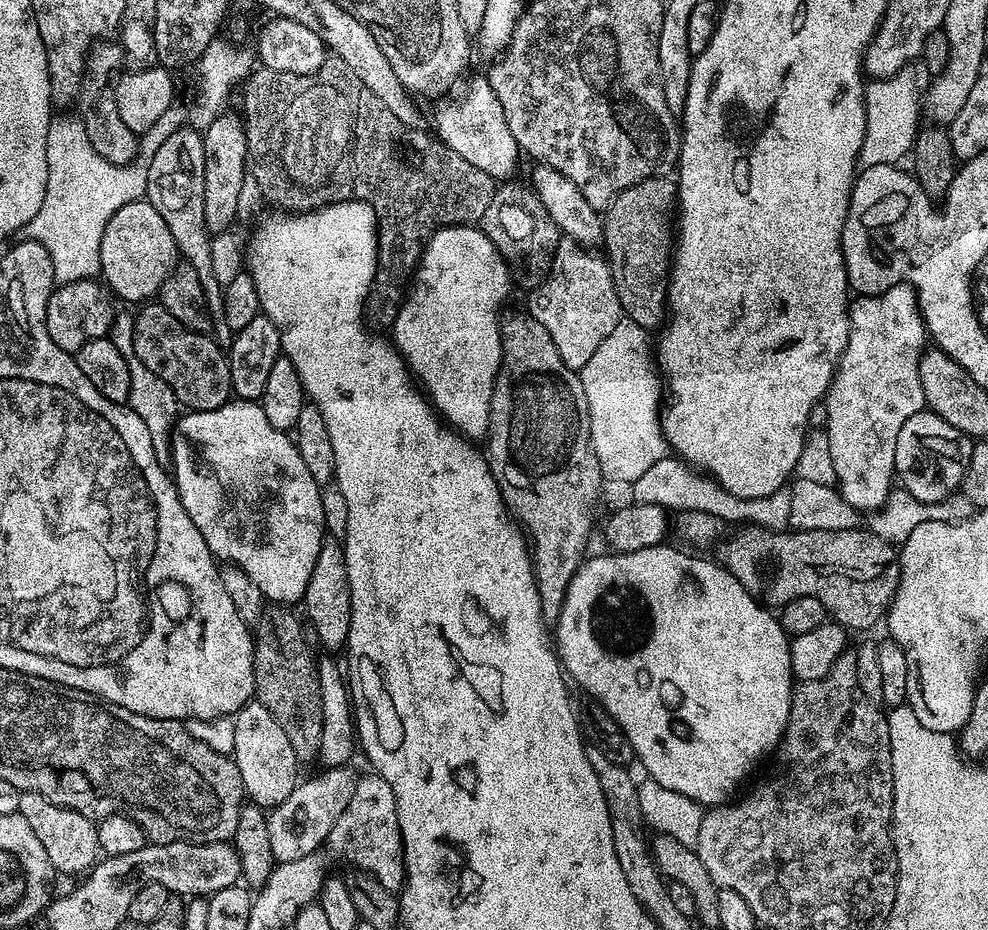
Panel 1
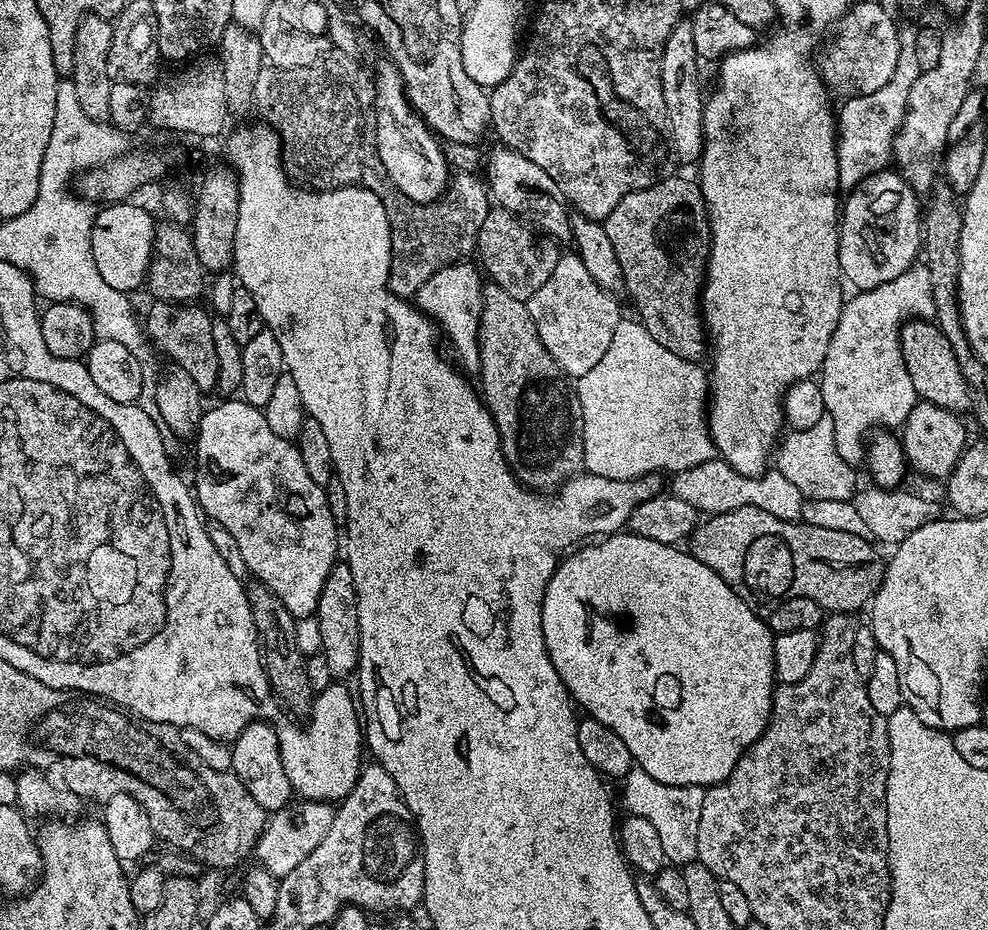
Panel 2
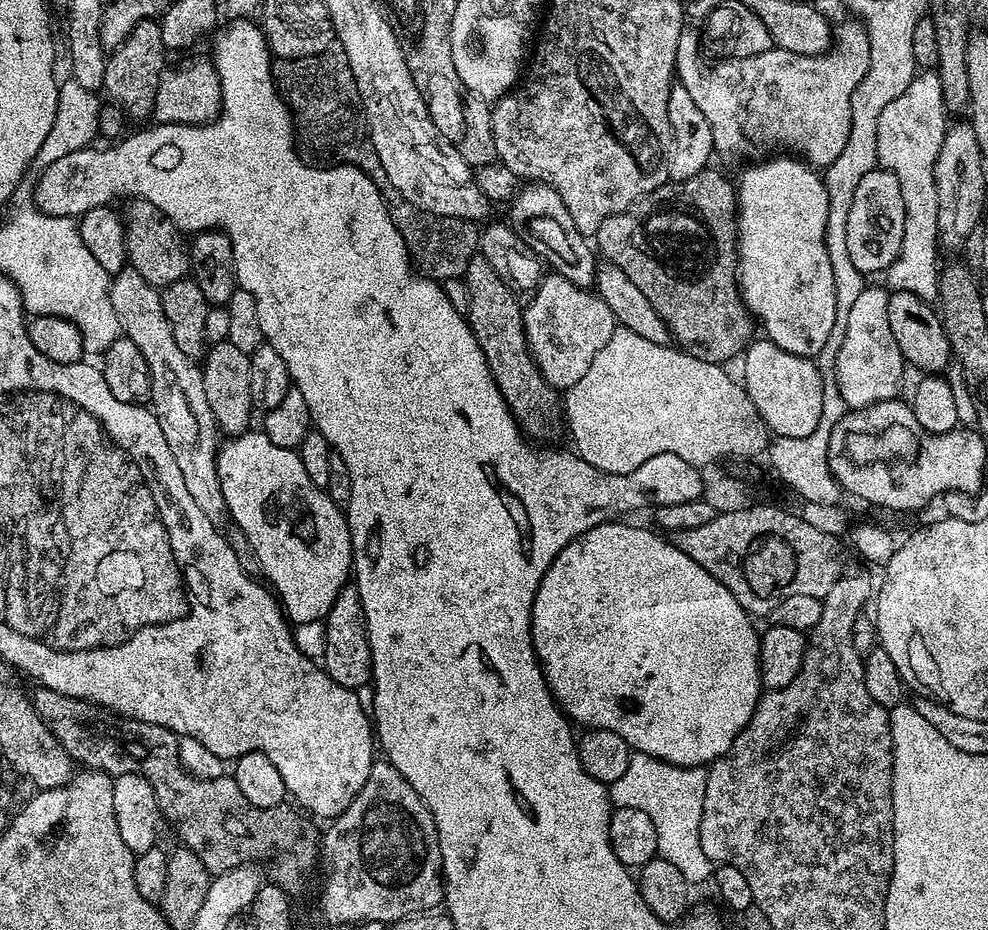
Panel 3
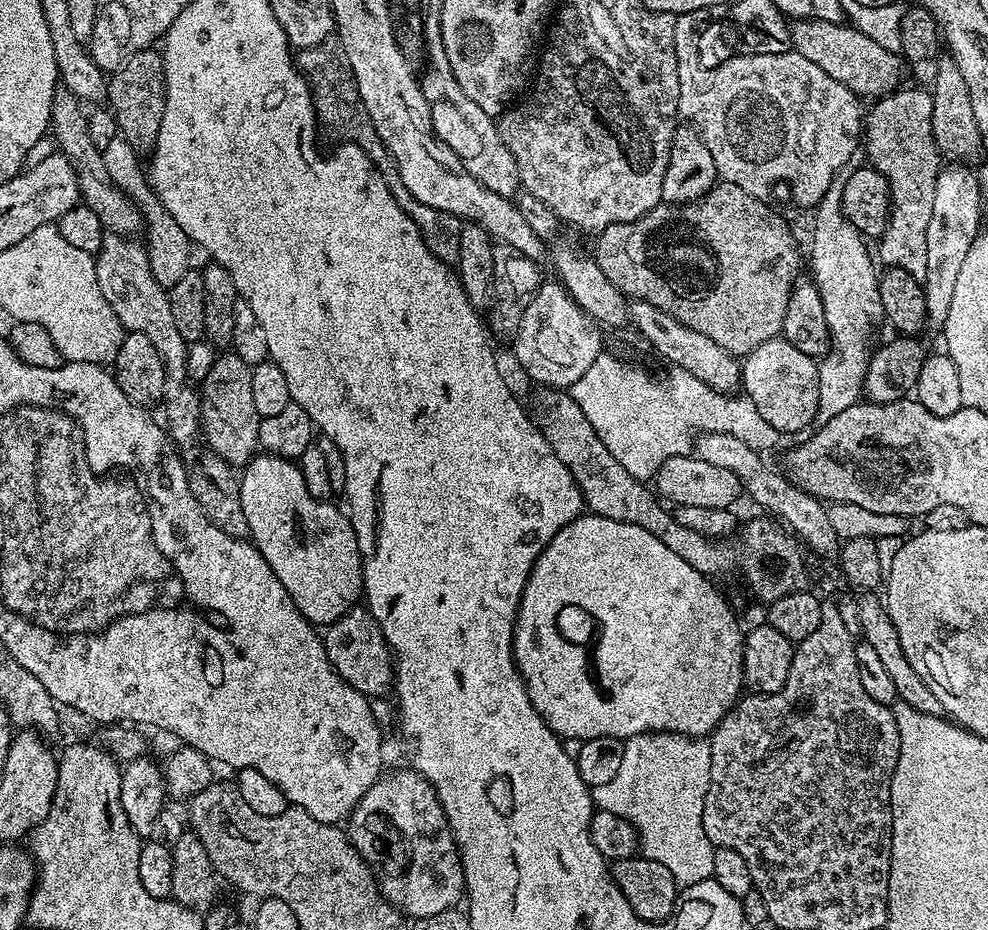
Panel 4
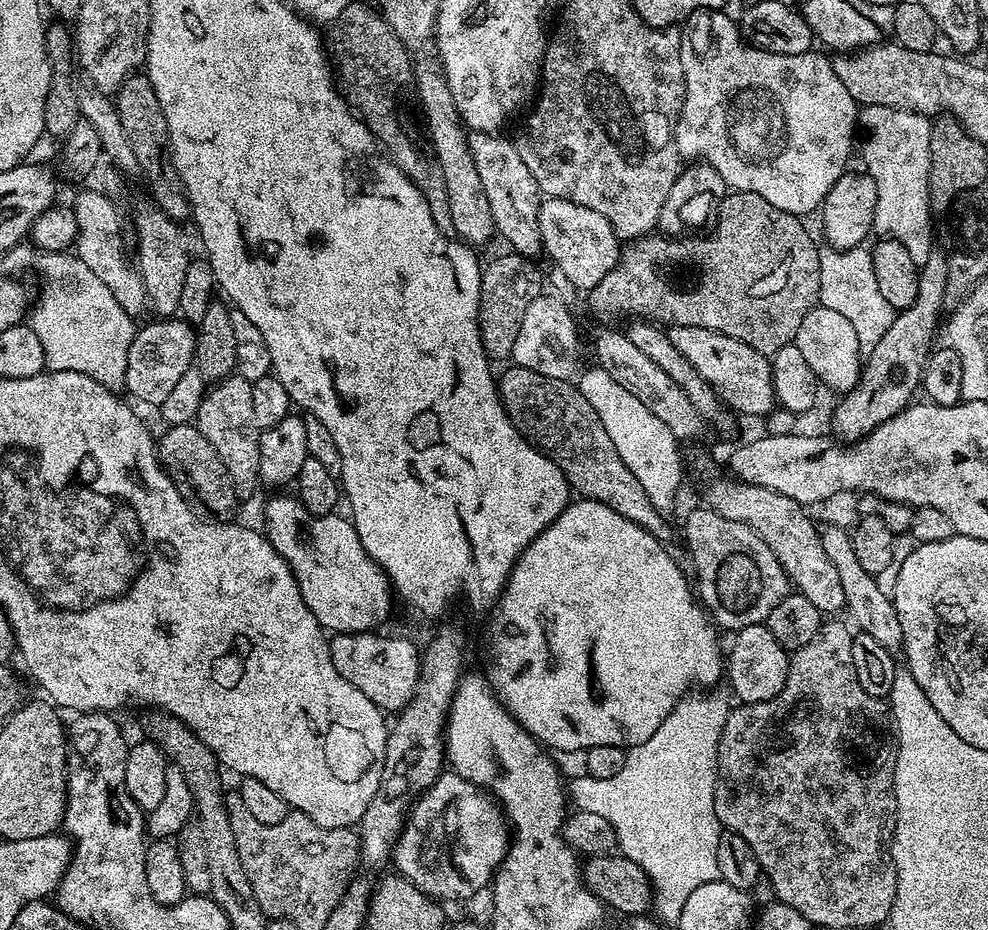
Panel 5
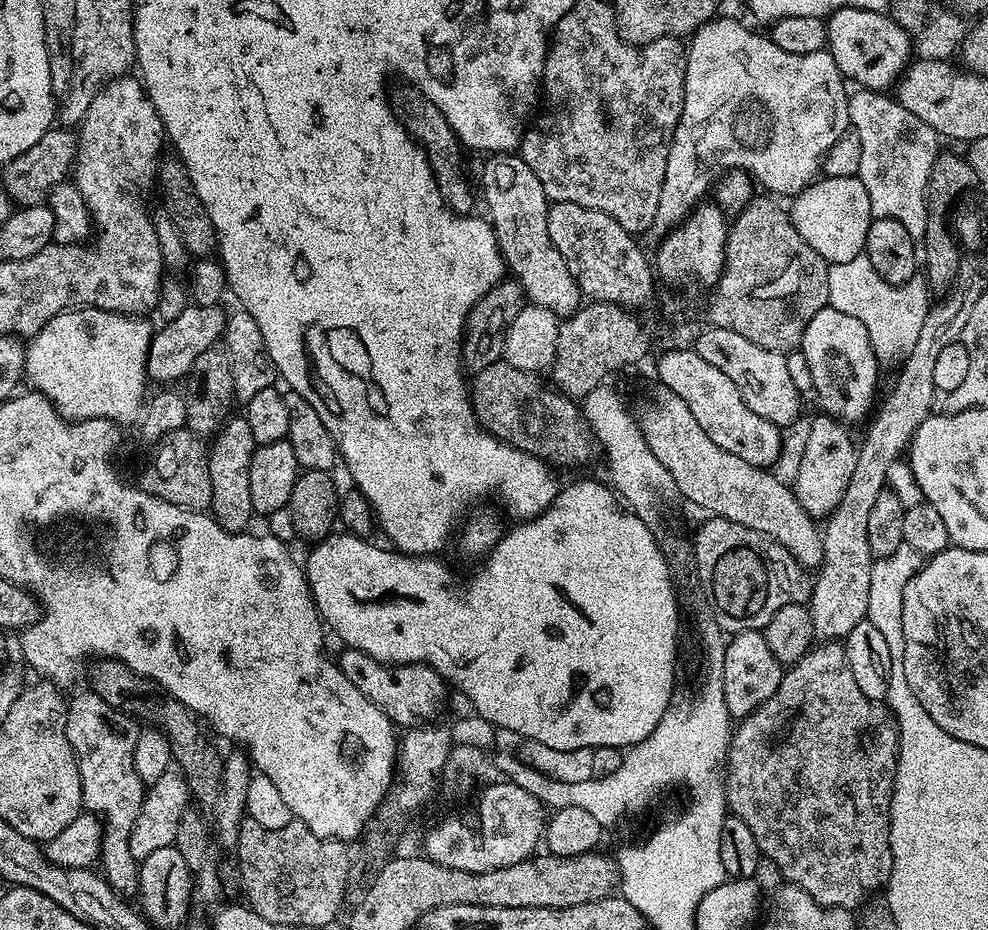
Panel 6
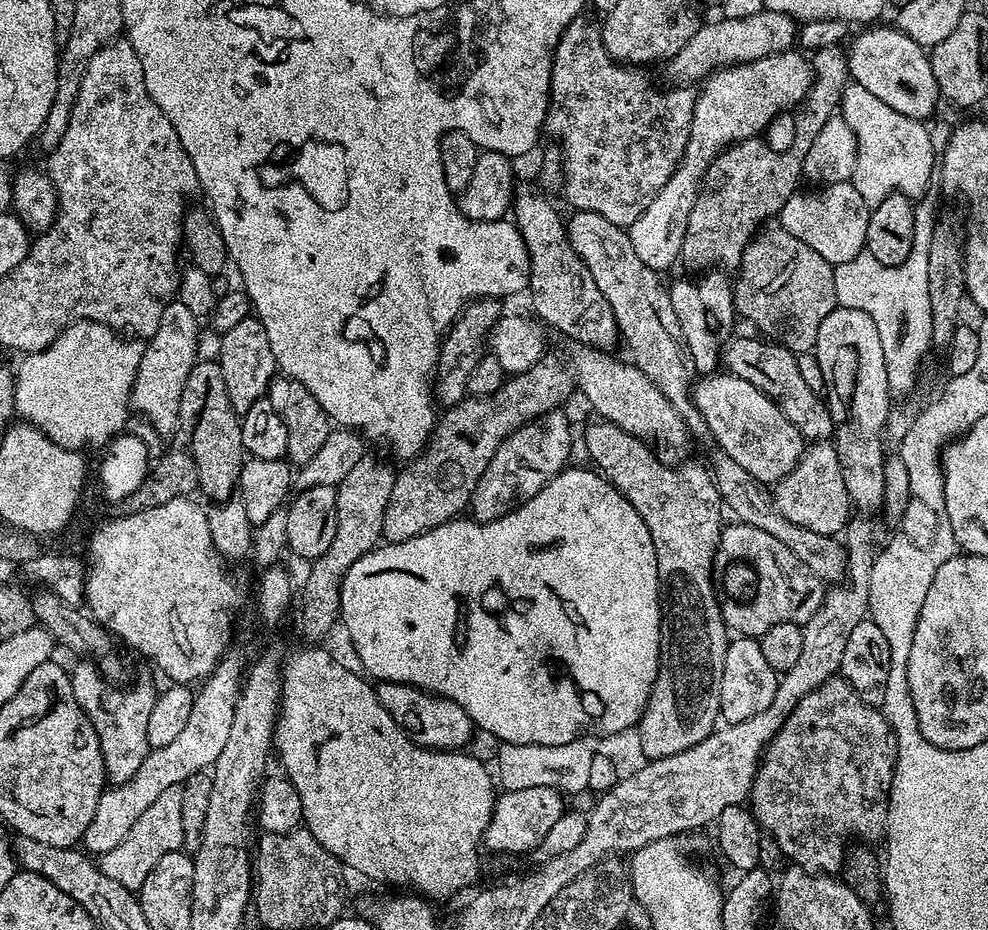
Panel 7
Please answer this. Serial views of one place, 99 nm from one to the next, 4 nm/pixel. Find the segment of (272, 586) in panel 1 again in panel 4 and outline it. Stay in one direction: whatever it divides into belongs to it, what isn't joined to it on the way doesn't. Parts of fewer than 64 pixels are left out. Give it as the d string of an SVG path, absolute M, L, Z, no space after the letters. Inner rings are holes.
M257 454L243 466L239 473L242 507L249 522L251 543L266 558L270 570L278 574L286 594L294 600L294 606L314 626L327 626L357 607L364 591L364 565L360 562L358 538L352 521L328 500L316 500L306 490L306 482L300 473L299 463L282 456Z

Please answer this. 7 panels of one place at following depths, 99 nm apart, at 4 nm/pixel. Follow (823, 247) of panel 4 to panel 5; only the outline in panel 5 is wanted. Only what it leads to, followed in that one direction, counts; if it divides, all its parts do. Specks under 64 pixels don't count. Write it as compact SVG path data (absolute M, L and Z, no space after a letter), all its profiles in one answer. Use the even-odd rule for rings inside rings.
M828 246L821 251L819 303L842 314L842 318L846 318L850 326L854 326L854 334L858 334L858 346L864 354L872 352L874 346L878 346L882 334L890 330L894 319L890 302L886 302L886 298L882 298L882 290L878 290L871 251L864 246L842 249Z

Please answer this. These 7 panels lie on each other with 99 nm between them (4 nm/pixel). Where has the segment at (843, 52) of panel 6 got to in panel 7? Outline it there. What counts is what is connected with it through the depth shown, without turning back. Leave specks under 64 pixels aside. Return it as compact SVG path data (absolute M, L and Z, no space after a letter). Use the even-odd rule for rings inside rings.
M872 26L861 31L864 33L852 45L850 45L851 43L847 45L849 77L858 86L866 86L866 90L870 90L870 94L882 98L882 102L886 102L886 106L898 110L898 114L906 114L915 120L927 121L929 119L928 115L935 110L936 103L941 103L942 100L938 86L934 82L934 70L928 61L929 53L924 46L919 45L904 32L900 32L895 26L889 26L889 28L876 27L880 26Z

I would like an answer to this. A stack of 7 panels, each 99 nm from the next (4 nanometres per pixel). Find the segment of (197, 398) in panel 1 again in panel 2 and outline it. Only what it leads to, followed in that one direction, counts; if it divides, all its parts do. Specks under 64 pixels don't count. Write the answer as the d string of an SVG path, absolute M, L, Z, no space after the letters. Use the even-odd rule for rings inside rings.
M156 302L148 312L148 324L146 322L146 336L162 355L177 368L181 368L200 387L201 393L215 389L218 380L217 351L214 350L211 324L213 317L207 311L196 308L195 303L166 304Z

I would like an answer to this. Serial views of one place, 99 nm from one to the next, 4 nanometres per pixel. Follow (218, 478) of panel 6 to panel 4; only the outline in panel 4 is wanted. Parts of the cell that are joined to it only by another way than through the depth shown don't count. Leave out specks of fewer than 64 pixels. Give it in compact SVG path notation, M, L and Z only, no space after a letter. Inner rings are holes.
M226 352L217 355L210 373L200 384L200 421L203 439L206 438L211 453L219 456L233 468L242 468L257 455L259 449L258 426L262 418L255 409L252 378L251 365L243 362L235 353Z

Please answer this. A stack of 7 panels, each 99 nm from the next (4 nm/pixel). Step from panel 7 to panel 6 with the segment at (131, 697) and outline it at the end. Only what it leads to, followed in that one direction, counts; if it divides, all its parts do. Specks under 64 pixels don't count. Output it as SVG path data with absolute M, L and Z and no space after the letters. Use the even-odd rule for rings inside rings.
M84 690L84 693L72 700L70 698L67 705L67 725L64 728L64 733L67 734L67 740L76 756L76 764L79 766L84 808L89 812L96 813L104 825L104 837L102 838L98 864L102 869L104 879L117 892L128 894L128 891L131 888L133 891L138 884L138 858L130 850L130 834L134 830L134 822L142 810L146 795L146 786L137 777L133 762L134 745L138 733L142 730L136 718L114 709L91 690Z

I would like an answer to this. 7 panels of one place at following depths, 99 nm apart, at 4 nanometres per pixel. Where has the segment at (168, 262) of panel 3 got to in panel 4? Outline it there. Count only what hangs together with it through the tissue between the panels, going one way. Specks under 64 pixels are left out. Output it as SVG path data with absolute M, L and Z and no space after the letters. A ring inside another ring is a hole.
M63 86L57 87L52 99L52 123L50 125L55 147L72 163L72 169L76 171L76 181L80 187L81 201L87 208L94 210L94 214L98 214L105 229L113 236L139 237L144 226L142 214L136 203L113 182L106 171L104 153L92 135L90 116L84 113L84 108L85 105L70 89Z

